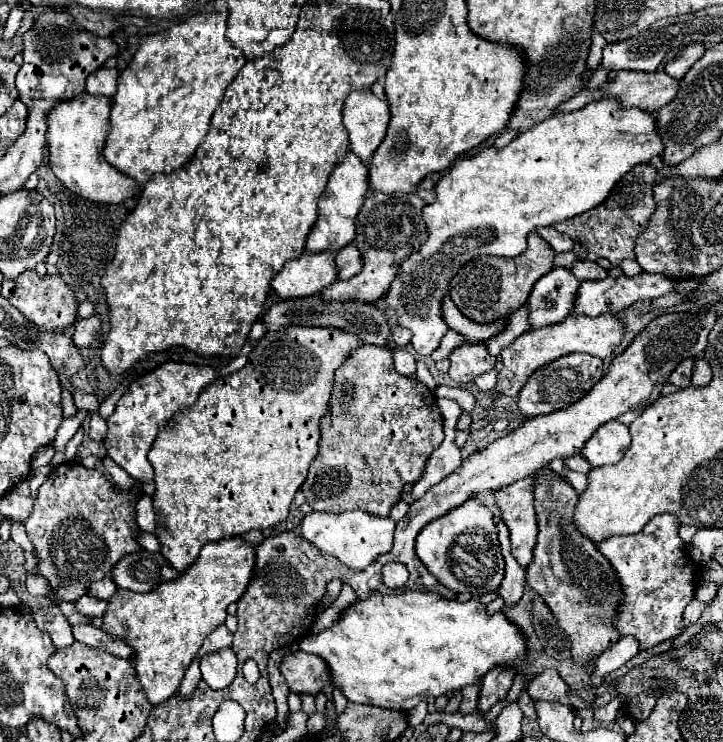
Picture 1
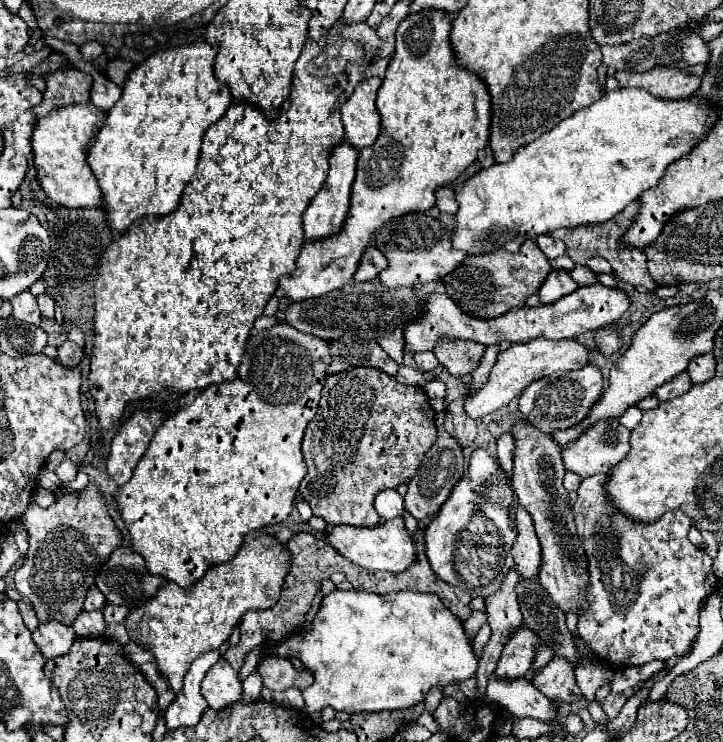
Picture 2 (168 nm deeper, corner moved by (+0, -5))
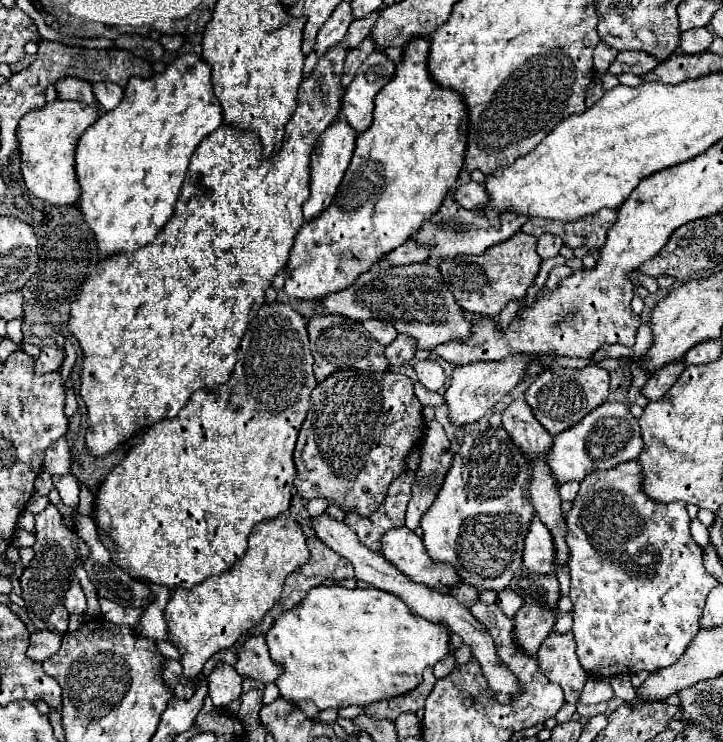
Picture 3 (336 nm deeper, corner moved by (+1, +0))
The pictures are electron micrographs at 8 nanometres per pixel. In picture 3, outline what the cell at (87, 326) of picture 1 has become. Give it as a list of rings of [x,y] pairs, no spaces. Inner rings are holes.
[[[42,347],[42,351],[40,351],[40,355],[38,355],[38,361],[36,361],[36,365],[34,365],[34,371],[38,373],[38,375],[42,375],[42,373],[50,373],[50,371],[56,371],[60,365],[62,365],[62,361],[66,359],[66,351],[64,349],[58,349],[58,347]]]

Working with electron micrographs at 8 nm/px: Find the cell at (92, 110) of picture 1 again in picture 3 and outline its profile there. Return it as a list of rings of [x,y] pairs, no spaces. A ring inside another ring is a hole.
[[[52,101],[42,109],[30,111],[18,125],[22,177],[26,187],[46,203],[76,205],[80,197],[78,175],[74,169],[74,153],[80,135],[98,119],[98,107],[80,101]]]

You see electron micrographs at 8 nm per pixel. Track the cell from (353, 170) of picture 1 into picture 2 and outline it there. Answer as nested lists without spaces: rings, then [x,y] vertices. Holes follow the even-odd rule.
[[[343,140],[335,148],[331,148],[327,180],[325,180],[323,188],[317,192],[317,196],[311,200],[311,204],[307,206],[307,210],[303,212],[303,228],[305,228],[307,242],[327,238],[341,230],[341,226],[347,218],[347,210],[349,210],[351,182],[355,180],[355,164],[357,164],[357,150],[347,140]]]

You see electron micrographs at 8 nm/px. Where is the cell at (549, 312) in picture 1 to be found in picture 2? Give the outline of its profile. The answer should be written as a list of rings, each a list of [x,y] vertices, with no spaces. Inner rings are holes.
[[[555,268],[555,270],[551,270],[551,274],[545,278],[543,286],[539,288],[541,304],[555,302],[555,300],[571,294],[575,288],[577,288],[577,282],[569,276],[569,272]]]

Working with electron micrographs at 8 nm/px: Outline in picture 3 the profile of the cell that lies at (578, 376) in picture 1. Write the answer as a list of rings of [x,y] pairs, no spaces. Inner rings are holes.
[[[588,365],[582,369],[556,367],[542,371],[526,389],[524,397],[534,411],[534,417],[542,423],[542,427],[550,435],[558,435],[576,425],[580,419],[584,419],[592,409],[602,405],[608,397],[608,385],[610,385],[608,371],[598,365]]]

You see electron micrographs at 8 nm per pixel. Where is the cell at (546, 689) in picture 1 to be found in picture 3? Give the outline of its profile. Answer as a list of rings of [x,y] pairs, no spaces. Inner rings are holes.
[[[550,633],[542,643],[538,655],[538,667],[542,673],[556,685],[564,689],[568,703],[578,703],[582,687],[588,679],[588,673],[582,669],[576,657],[576,641],[572,633],[558,635]]]

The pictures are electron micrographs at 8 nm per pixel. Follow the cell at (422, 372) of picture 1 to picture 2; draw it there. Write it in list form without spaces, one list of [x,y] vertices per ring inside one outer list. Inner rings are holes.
[[[395,328],[391,334],[377,338],[379,346],[393,358],[395,362],[403,362],[403,330]]]

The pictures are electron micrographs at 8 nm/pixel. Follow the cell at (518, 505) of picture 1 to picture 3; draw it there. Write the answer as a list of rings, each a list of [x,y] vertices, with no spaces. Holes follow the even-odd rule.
[[[532,517],[530,521],[530,533],[526,535],[522,557],[524,557],[524,565],[534,573],[554,573],[556,571],[552,535],[538,517]]]

